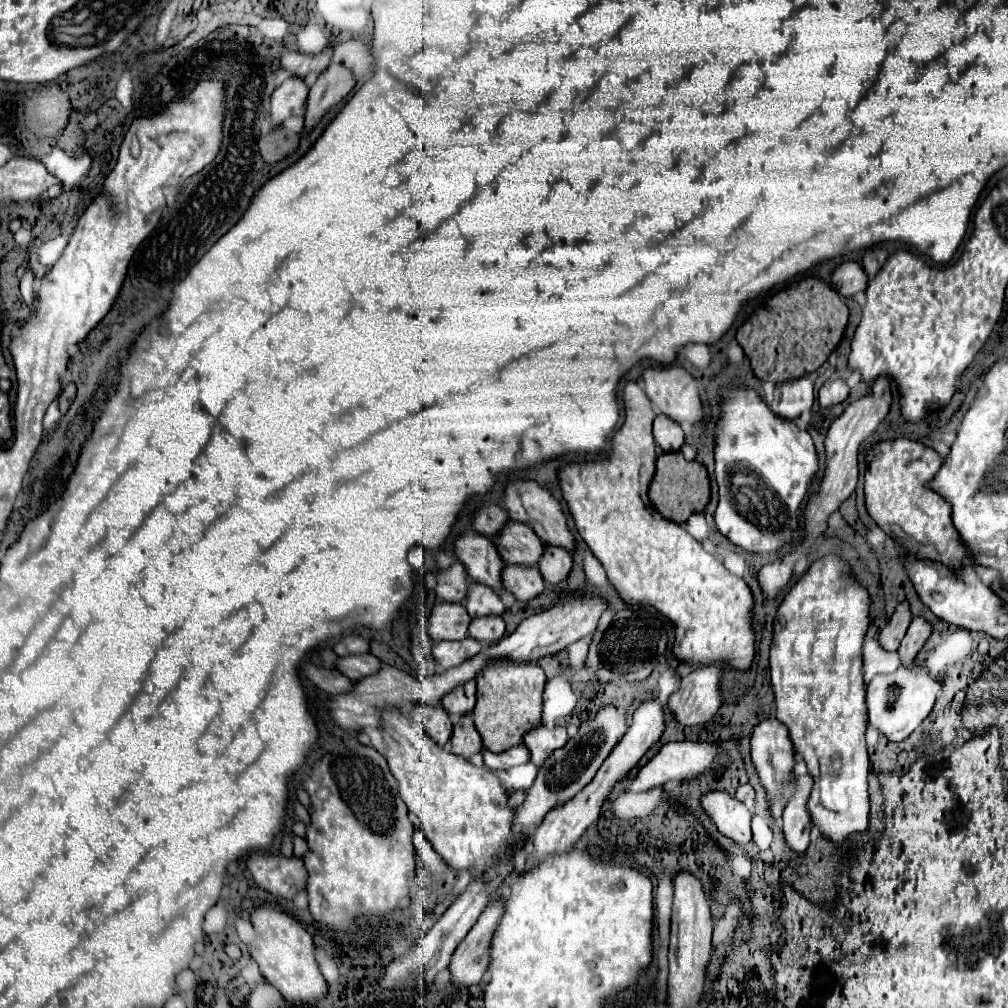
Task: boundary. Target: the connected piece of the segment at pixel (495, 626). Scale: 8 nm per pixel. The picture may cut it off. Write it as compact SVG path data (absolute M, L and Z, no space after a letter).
M480 616L472 618L468 634L480 642L498 642L504 636L504 620L500 616Z

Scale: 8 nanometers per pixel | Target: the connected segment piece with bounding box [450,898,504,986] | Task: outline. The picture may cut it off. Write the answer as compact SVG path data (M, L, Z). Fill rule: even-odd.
M496 898L458 944L450 960L450 980L458 986L472 986L482 980L490 966L490 940L504 912L504 898Z

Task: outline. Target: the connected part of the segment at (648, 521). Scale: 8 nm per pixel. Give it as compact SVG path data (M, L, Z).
M626 382L624 386L624 408L624 424L614 434L612 448L606 458L594 462L566 462L558 472L558 484L578 528L578 534L584 538L592 554L600 560L608 574L608 580L614 584L626 604L654 606L676 624L674 656L680 662L712 664L714 660L724 660L730 662L734 668L748 668L754 658L752 592L742 578L734 576L722 562L706 552L702 544L684 530L684 526L666 520L652 508L646 492L654 476L654 466L658 458L652 438L652 422L656 414L642 386L636 382Z

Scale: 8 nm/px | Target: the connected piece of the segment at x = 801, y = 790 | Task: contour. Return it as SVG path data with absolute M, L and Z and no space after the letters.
M804 774L802 778L798 778L796 794L782 814L786 842L796 852L804 852L810 844L812 822L810 822L810 812L806 812L806 800L812 792L812 786L814 786L814 778L810 774Z

